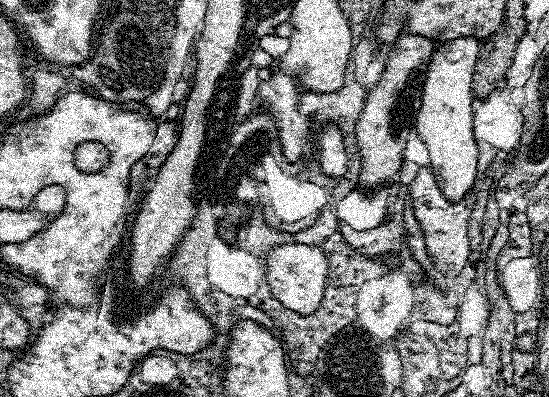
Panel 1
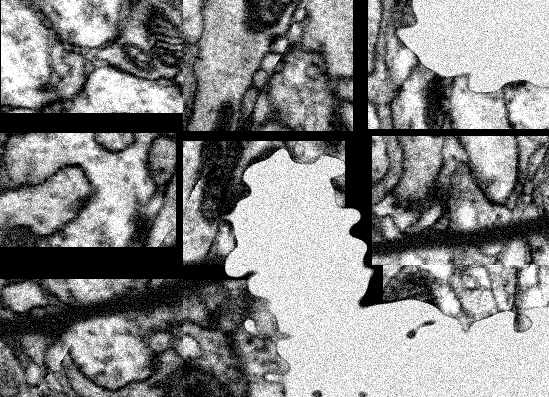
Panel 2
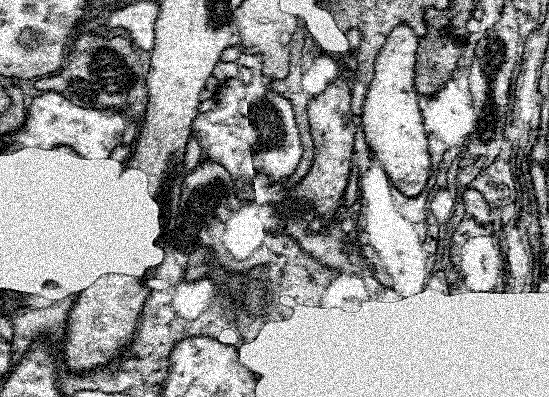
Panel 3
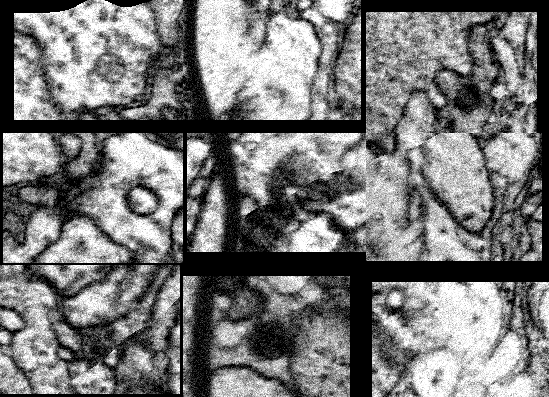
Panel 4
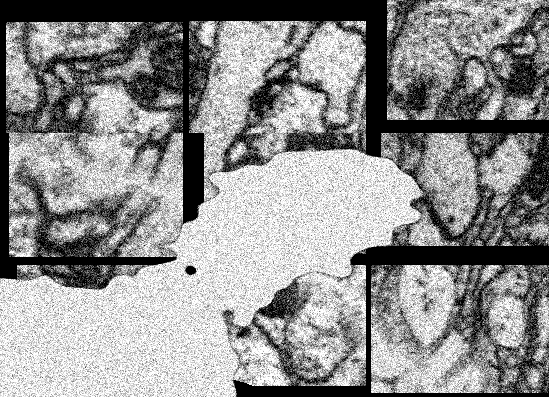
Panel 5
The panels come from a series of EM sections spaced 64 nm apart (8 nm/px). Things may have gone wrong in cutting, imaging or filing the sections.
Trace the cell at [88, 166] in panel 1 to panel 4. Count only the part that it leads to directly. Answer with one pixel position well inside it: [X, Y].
[142, 200]

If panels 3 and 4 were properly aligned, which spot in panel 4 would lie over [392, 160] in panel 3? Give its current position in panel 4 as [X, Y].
[452, 191]

